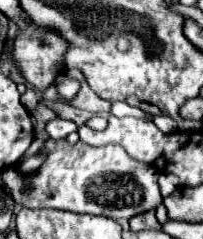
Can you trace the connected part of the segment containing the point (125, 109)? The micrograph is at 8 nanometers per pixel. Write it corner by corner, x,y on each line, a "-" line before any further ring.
114,102
111,106
110,114
116,117
124,116
142,116
146,112
142,112
141,109
132,107
126,102

